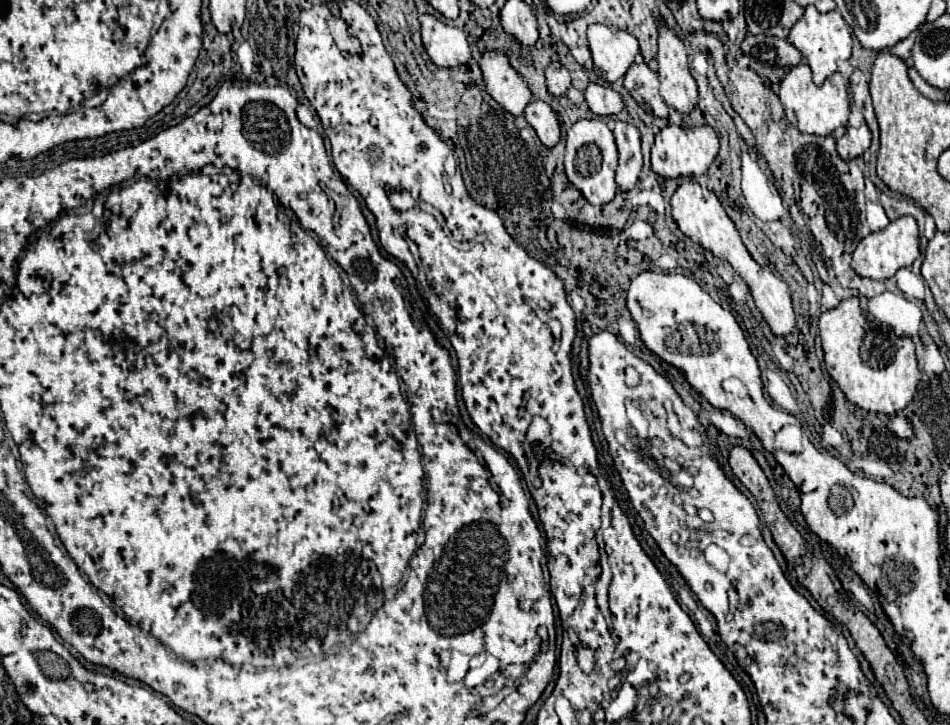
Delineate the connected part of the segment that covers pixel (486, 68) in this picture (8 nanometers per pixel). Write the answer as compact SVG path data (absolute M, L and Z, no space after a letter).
M487 50L479 62L483 70L487 94L513 116L521 116L525 106L531 102L531 90L523 78L511 68L503 52Z

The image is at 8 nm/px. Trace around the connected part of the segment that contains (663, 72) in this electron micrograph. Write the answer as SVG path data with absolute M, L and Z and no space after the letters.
M665 22L659 24L659 80L661 98L669 108L689 114L697 106L697 84L689 72L689 60L683 42L677 38L675 30Z

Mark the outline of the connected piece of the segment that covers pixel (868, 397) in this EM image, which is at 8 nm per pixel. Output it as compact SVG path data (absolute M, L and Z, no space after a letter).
M847 298L837 308L819 316L819 336L825 352L825 368L843 390L847 400L867 412L897 414L911 400L921 380L911 338L891 334L889 326L867 320L859 308L859 298Z

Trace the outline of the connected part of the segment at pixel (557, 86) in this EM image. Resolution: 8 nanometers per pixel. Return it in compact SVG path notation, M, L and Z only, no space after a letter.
M553 62L547 72L547 90L549 94L553 96L563 96L567 94L567 90L571 88L571 76L569 76L569 70L565 66L561 66L559 62Z

